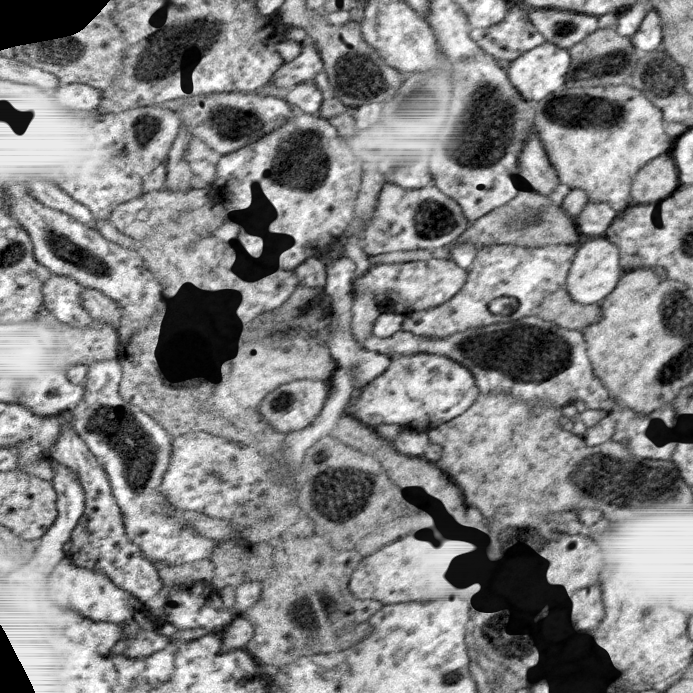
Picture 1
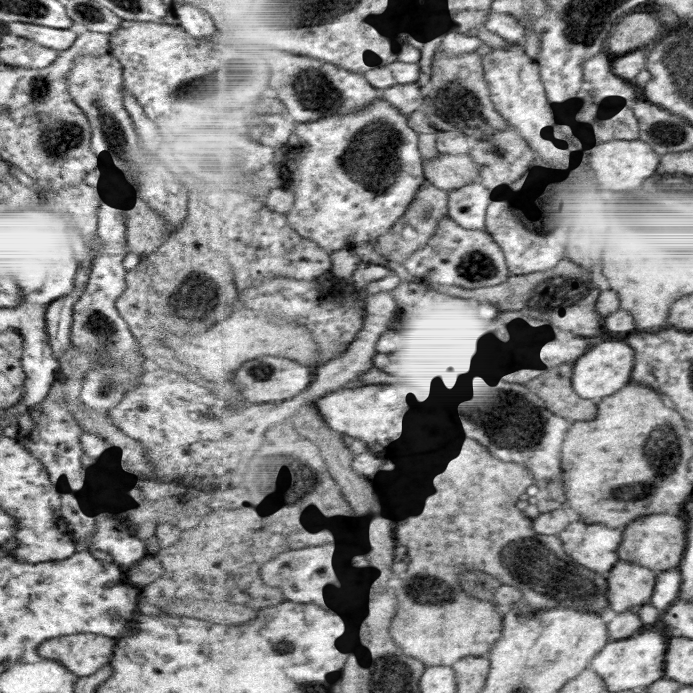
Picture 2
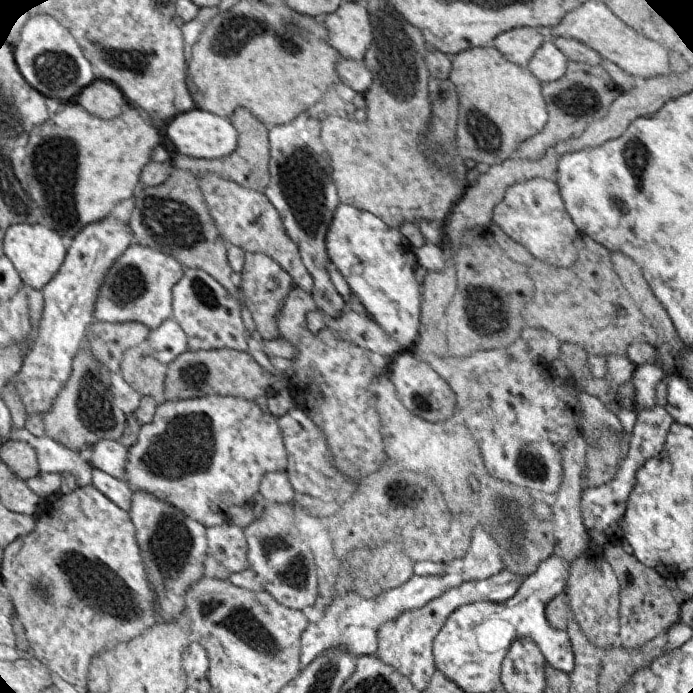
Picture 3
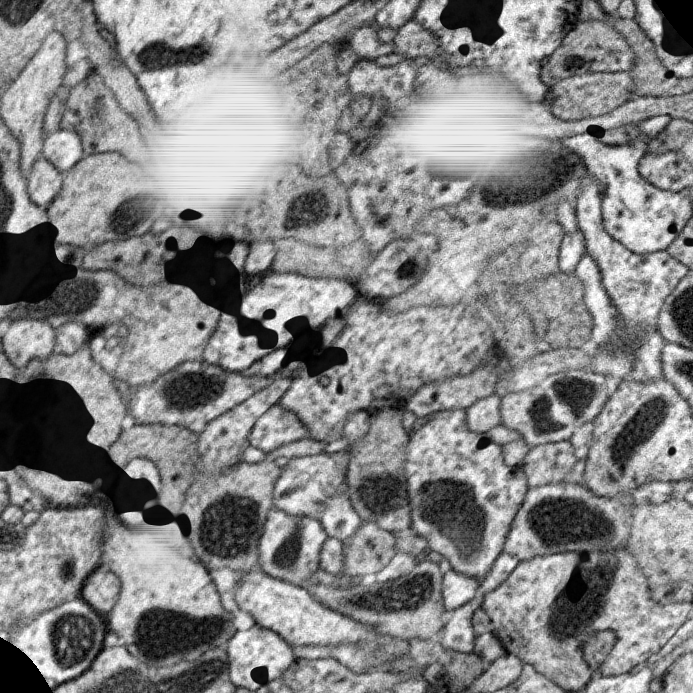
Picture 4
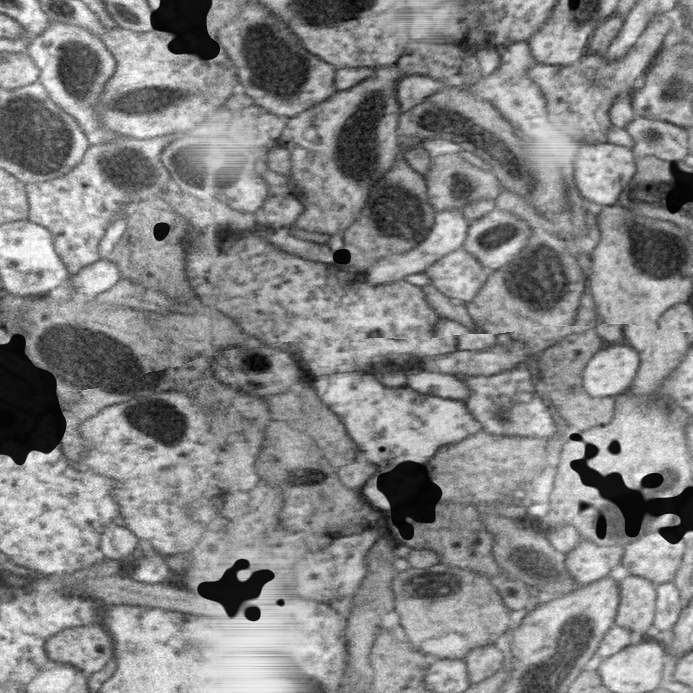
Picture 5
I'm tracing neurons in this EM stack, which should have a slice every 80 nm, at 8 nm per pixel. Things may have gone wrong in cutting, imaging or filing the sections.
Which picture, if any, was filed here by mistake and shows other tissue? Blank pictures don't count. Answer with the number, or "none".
none

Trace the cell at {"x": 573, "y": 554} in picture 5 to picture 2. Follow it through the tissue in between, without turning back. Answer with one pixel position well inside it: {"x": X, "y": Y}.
{"x": 596, "y": 547}

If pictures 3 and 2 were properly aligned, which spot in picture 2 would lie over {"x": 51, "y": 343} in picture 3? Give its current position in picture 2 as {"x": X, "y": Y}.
{"x": 537, "y": 121}

